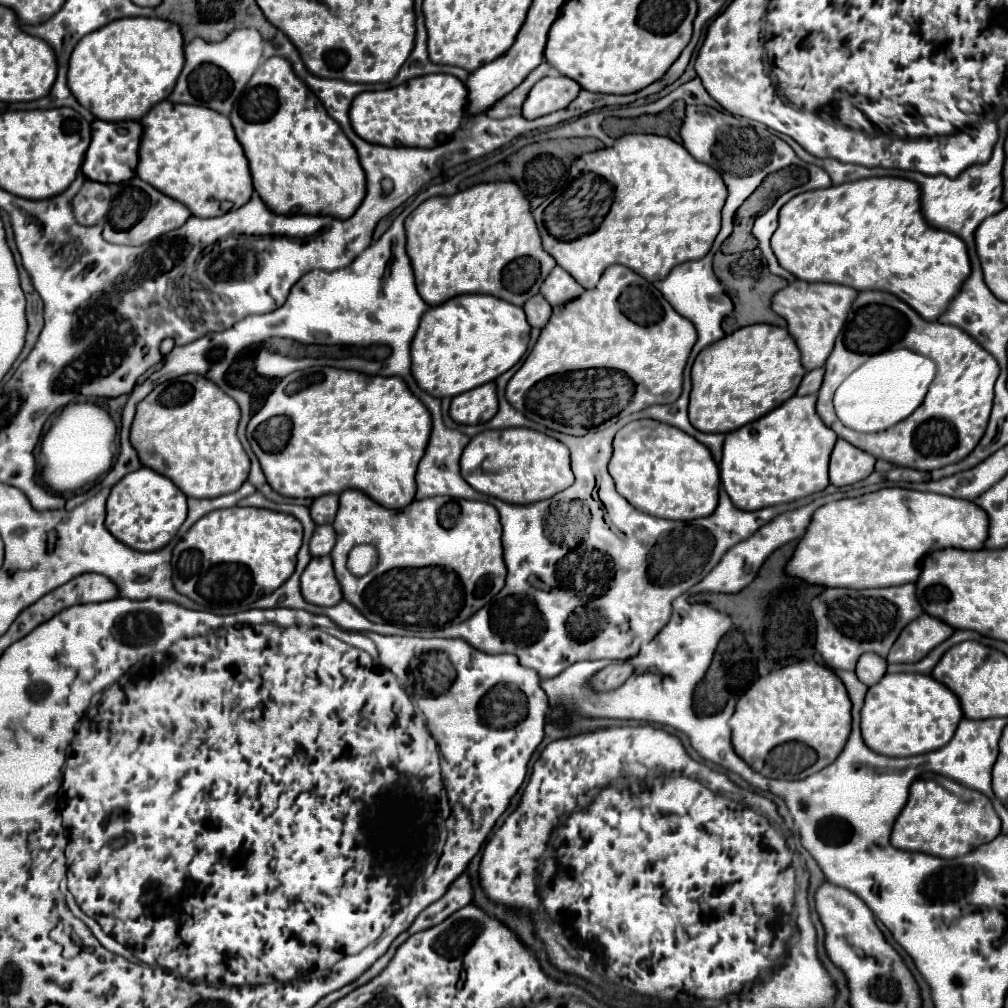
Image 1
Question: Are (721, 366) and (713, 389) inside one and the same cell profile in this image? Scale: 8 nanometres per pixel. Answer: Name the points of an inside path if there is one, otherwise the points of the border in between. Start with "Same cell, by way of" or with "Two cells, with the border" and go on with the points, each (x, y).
Same cell, by way of (724, 380)

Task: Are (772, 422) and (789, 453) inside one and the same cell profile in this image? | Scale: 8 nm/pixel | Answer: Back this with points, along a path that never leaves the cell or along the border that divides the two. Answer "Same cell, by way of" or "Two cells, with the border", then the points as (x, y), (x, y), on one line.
Same cell, by way of (790, 437)

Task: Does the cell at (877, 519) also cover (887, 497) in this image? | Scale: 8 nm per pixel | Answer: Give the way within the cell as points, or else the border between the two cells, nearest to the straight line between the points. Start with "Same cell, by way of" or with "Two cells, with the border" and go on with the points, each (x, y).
Same cell, by way of (878, 506)

